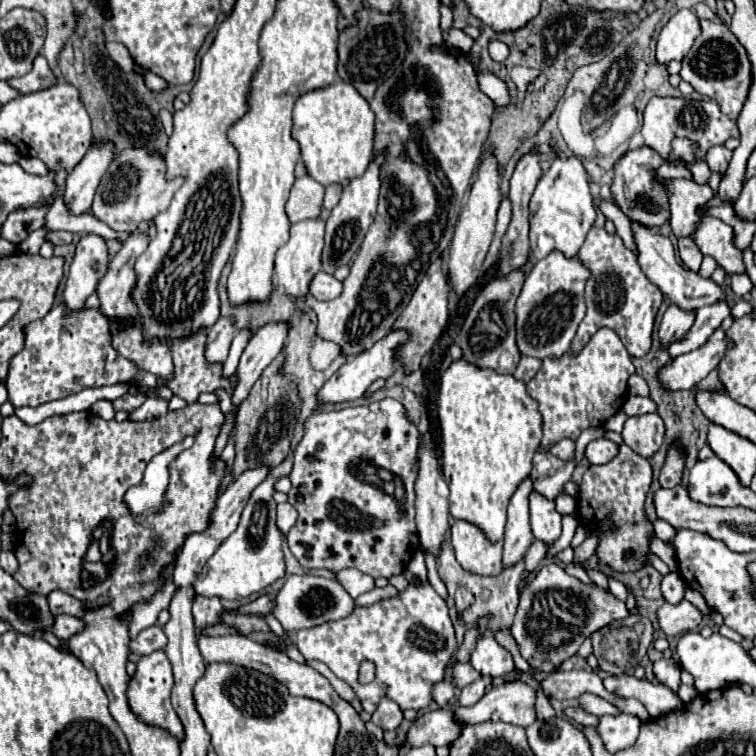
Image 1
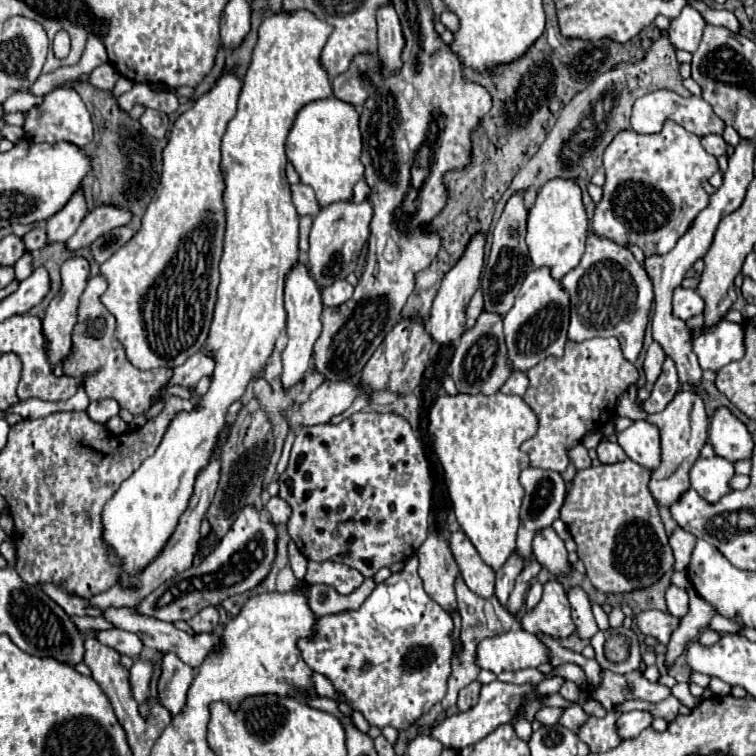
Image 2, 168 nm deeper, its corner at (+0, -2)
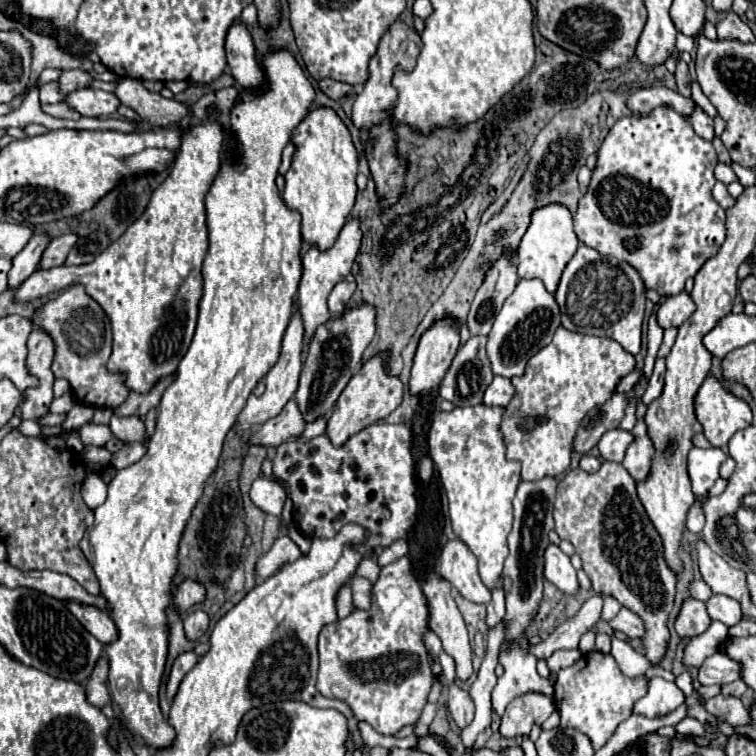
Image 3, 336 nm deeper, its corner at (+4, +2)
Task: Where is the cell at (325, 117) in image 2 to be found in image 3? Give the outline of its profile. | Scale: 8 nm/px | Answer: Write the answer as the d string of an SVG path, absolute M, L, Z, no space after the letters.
M332 109L312 111L296 129L294 139L298 151L292 167L284 175L284 201L290 209L302 215L302 237L318 251L326 251L338 239L356 197L358 157L352 145L350 131Z

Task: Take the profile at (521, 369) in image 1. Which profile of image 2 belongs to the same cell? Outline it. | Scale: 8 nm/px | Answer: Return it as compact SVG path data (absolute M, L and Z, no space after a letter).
M514 371L510 375L510 379L500 387L502 393L520 395L520 397L526 393L526 389L528 389L528 373L524 373L524 371Z

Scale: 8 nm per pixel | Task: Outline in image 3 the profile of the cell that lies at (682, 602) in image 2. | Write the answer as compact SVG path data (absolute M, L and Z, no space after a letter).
M686 599L674 627L680 637L696 637L704 633L710 627L710 623L712 619L708 617L706 605L698 599Z

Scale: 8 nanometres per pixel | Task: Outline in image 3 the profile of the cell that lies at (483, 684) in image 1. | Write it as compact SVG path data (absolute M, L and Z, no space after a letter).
M456 685L450 687L446 707L448 707L448 713L454 719L458 729L464 729L464 727L468 727L472 723L472 719L474 719L474 703L472 703L472 697L470 697L468 691L464 691L464 689L456 687Z

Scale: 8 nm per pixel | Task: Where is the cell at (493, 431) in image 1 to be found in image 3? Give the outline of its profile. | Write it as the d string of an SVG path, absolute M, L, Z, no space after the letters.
M458 407L450 413L434 413L428 435L430 457L446 489L452 529L476 555L478 573L488 589L502 587L502 563L508 557L508 533L512 531L512 499L520 483L520 463L506 459L500 433L502 407Z

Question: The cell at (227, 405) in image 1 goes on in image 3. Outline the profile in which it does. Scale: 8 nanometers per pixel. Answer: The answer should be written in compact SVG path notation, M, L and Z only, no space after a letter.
M70 285L62 291L62 295L46 301L40 309L34 309L30 321L34 329L52 335L52 341L56 345L52 373L54 377L62 377L70 383L76 403L94 405L96 409L114 409L126 401L128 389L124 387L120 375L114 375L106 369L106 361L112 351L110 321L102 307L84 291L82 285Z

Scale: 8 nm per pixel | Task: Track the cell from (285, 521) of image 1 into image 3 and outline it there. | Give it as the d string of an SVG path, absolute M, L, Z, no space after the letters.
M258 477L254 483L252 483L252 489L250 489L250 499L256 507L260 507L264 513L270 513L270 515L280 515L282 509L284 509L284 503L286 503L286 493L284 489L272 481L272 479L266 479L266 477Z

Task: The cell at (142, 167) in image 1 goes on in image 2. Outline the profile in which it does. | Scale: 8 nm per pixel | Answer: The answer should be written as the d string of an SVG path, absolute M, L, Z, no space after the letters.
M112 203L108 205L100 205L94 207L82 221L82 225L78 227L78 231L74 233L74 237L68 239L68 249L80 249L90 245L92 241L96 241L100 235L116 229L116 227L124 227L132 221L132 211L128 211L126 207L116 207Z

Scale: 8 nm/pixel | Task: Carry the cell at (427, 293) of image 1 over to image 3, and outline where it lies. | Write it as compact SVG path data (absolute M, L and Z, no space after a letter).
M382 355L372 357L368 363L364 363L358 373L350 379L346 389L342 391L330 419L326 425L326 435L334 447L342 447L352 435L362 431L364 427L370 427L372 423L382 421L388 417L402 401L402 381L398 377L390 377L384 369Z

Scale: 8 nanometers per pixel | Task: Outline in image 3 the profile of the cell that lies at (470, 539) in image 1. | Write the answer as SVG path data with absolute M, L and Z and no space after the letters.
M460 539L448 541L444 545L438 575L444 581L448 581L464 599L486 605L490 601L490 591L484 587L476 567L478 567L476 557Z

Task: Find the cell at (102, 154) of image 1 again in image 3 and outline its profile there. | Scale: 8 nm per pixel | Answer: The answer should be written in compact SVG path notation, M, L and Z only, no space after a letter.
M34 235L28 241L28 245L12 259L12 267L8 271L8 289L16 291L20 283L24 283L24 279L28 279L28 275L36 271L46 245L48 245L46 235Z

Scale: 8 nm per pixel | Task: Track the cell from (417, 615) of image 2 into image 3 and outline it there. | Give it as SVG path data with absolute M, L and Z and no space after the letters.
M402 557L382 567L368 611L354 609L346 619L324 625L320 631L318 691L344 701L358 721L372 725L382 735L394 735L404 725L414 725L432 689L432 671L422 641L426 629L426 599L412 573L410 557Z

